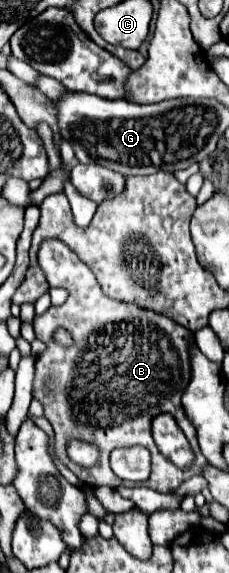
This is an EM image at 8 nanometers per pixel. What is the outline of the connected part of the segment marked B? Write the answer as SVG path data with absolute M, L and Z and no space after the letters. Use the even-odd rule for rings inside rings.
M44 240L42 248L38 252L38 262L42 270L46 272L46 280L50 286L60 286L70 292L68 300L62 306L50 306L44 314L34 316L34 332L36 338L40 338L46 344L46 350L36 358L36 374L34 374L34 386L32 386L32 398L42 402L46 420L52 424L56 432L56 454L68 466L84 484L98 488L98 486L110 486L118 488L120 484L126 484L120 480L108 464L108 456L114 448L120 446L146 446L152 454L152 472L150 478L144 482L144 486L170 494L174 492L184 480L202 474L204 466L208 464L202 456L196 440L196 430L188 422L184 410L180 408L180 396L184 388L188 386L188 374L190 374L190 358L186 348L188 330L180 324L176 324L170 318L164 318L162 314L156 314L152 310L144 310L136 304L126 304L118 300L110 300L102 294L94 274L88 266L84 266L78 256L62 242L58 240ZM58 328L64 328L70 332L72 338L84 338L84 348L88 340L88 350L84 350L82 358L76 358L80 362L80 370L76 370L76 378L72 382L56 382L56 390L52 390L52 378L48 378L48 350L52 346L58 346L54 340L54 332ZM92 330L100 330L100 334L92 334ZM72 384L72 390L68 390ZM160 412L168 412L174 416L182 432L186 434L196 460L194 466L188 470L176 468L168 458L164 458L154 440L152 440L152 418ZM112 422L112 424L102 424ZM70 440L82 440L88 444L94 444L100 450L98 464L84 468L74 464L68 454L68 442Z

